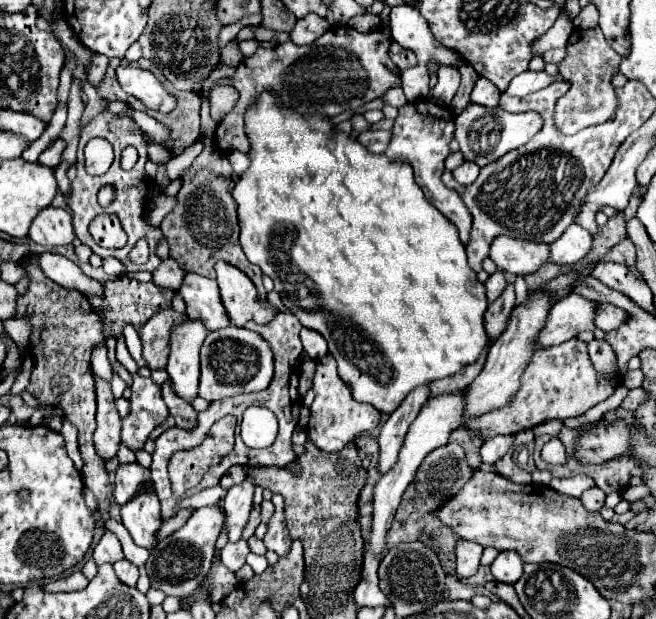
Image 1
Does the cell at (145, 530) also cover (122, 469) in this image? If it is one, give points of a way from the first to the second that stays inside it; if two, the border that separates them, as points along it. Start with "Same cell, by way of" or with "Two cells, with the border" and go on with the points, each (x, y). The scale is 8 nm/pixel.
Two cells, with the border (121, 505), (125, 504), (127, 500), (132, 500), (134, 497), (136, 497), (136, 495), (142, 490), (142, 487), (144, 487), (145, 482), (152, 481)

